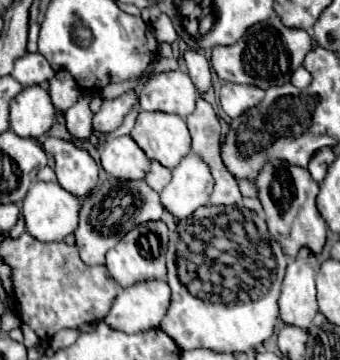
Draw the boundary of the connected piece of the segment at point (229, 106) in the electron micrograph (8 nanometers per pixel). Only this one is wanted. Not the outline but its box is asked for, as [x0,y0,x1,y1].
[221,83,263,117]

